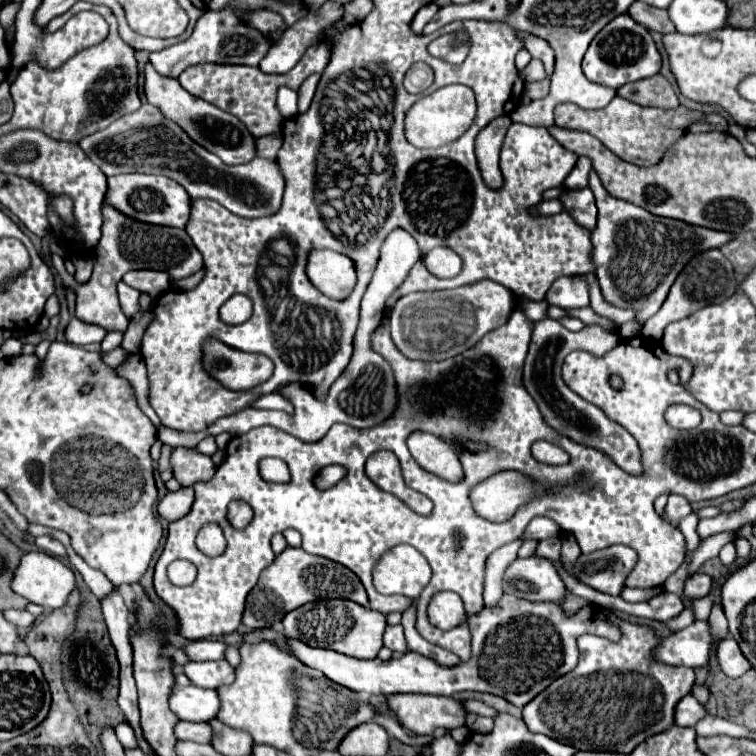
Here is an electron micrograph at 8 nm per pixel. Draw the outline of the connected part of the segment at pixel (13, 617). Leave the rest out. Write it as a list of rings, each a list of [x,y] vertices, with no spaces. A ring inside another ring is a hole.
[[[8,609],[8,611],[4,611],[4,617],[10,621],[10,623],[14,623],[16,627],[24,627],[24,629],[28,629],[32,623],[34,623],[34,615],[30,615],[28,611],[14,611],[14,609]]]

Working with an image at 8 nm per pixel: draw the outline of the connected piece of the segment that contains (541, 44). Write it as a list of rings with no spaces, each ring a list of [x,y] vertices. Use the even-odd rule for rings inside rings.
[[[524,31],[518,35],[518,39],[524,43],[524,47],[530,51],[532,57],[536,57],[536,59],[540,59],[544,63],[546,73],[552,75],[552,69],[554,69],[554,51],[550,49],[550,45],[544,39],[540,39],[540,37],[532,35],[532,33],[524,33]]]

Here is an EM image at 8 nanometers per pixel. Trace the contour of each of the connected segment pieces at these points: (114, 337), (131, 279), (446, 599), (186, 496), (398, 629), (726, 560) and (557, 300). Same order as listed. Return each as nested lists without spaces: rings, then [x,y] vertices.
[[[108,333],[106,337],[104,337],[104,341],[100,343],[102,345],[102,353],[108,353],[108,351],[112,351],[114,347],[118,347],[122,343],[122,335],[120,333]]]
[[[154,269],[128,271],[122,280],[126,285],[138,289],[140,293],[148,293],[154,299],[170,289],[170,277],[166,271],[154,271]]]
[[[440,591],[430,599],[428,621],[436,627],[456,627],[464,621],[464,607],[456,593]]]
[[[182,487],[174,493],[168,493],[158,503],[158,515],[164,521],[176,521],[190,511],[192,503],[194,503],[194,491],[190,487]]]
[[[388,625],[388,627],[386,627],[384,645],[386,645],[390,651],[408,653],[408,645],[406,645],[406,639],[404,639],[404,629],[402,629],[402,625],[394,625],[394,627]]]
[[[735,539],[726,544],[719,553],[720,560],[724,565],[732,564],[737,557],[734,541]]]
[[[580,275],[560,277],[548,289],[546,301],[558,307],[584,307],[588,305],[588,287]]]

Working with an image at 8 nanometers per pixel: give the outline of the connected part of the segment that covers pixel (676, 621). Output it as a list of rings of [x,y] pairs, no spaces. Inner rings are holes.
[[[686,611],[686,617],[674,617],[674,619],[668,619],[668,621],[666,621],[666,627],[672,629],[672,631],[680,631],[680,629],[688,627],[692,621],[694,621],[694,617],[690,617],[688,611]]]

